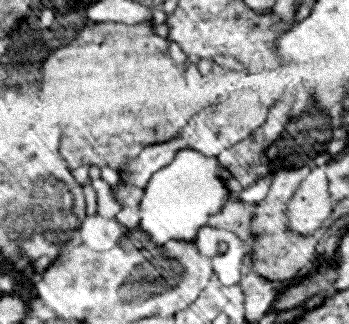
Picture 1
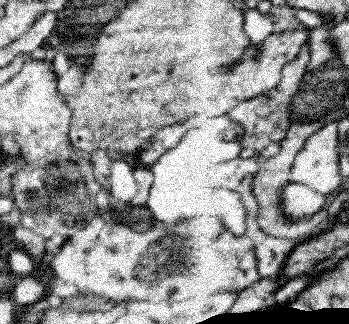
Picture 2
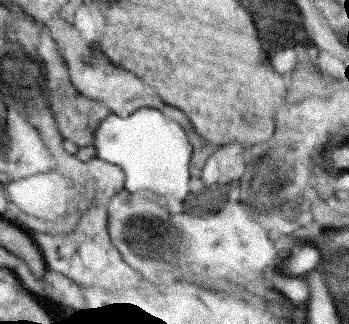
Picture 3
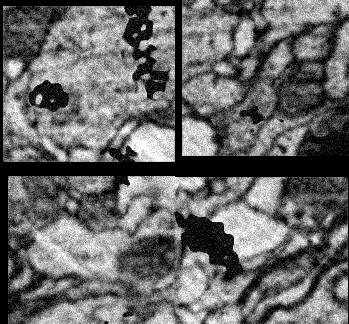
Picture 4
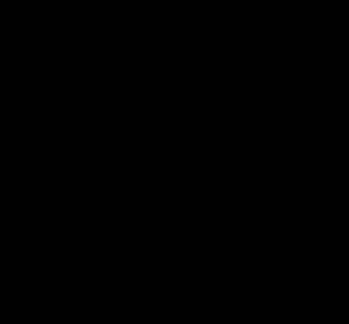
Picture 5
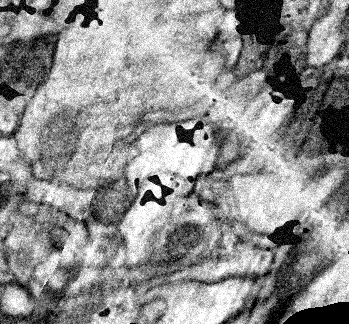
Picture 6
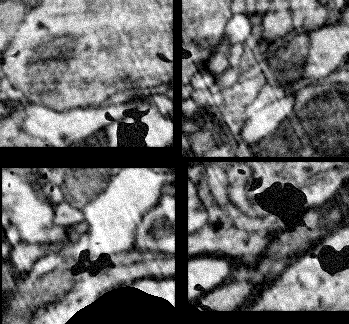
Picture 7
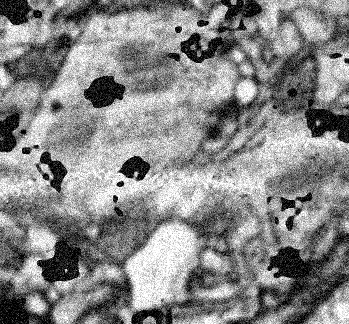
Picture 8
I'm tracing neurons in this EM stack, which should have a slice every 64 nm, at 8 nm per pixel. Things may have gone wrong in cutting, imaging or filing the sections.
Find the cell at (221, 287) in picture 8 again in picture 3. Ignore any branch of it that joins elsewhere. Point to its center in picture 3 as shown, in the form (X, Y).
(162, 247)

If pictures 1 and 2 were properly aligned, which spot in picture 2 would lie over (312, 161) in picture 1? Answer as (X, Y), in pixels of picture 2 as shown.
(324, 120)

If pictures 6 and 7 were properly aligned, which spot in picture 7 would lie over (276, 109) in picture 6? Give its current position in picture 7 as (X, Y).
(272, 116)

